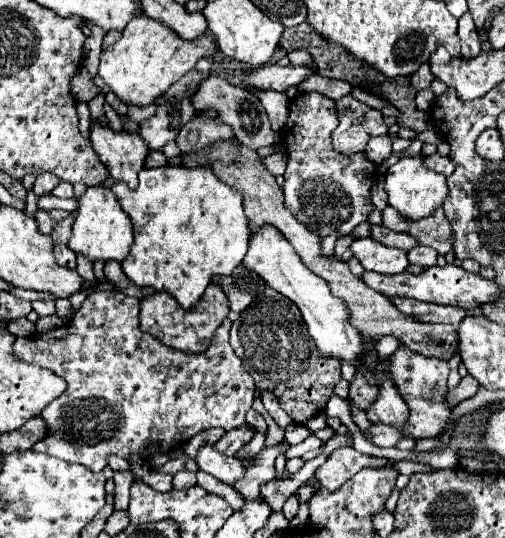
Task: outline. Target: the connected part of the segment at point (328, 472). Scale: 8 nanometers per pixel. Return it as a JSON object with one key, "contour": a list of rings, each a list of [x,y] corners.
{"contour":[[[351,446],[337,448],[327,458],[327,462],[321,468],[317,468],[315,480],[319,482],[319,486],[333,492],[341,488],[341,484],[345,484],[349,478],[353,478],[361,468],[385,468],[385,464],[387,464],[385,458],[361,454]]]}

